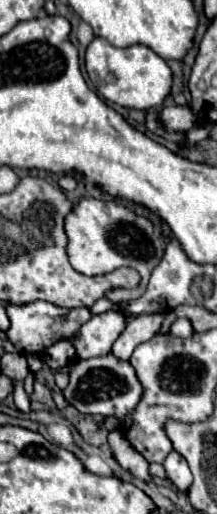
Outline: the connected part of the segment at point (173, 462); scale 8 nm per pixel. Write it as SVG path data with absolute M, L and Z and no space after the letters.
M171 451L163 463L165 471L167 471L167 477L175 483L175 487L179 491L187 491L189 485L193 483L193 475L189 471L189 465L187 461L177 453L177 451Z

